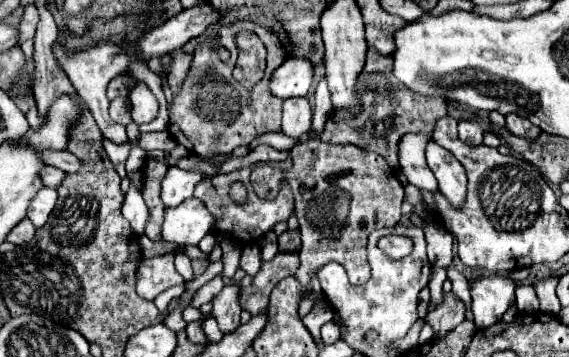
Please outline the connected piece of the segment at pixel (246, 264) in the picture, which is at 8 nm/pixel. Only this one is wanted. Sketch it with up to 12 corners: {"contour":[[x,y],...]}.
{"contour":[[246,245],[240,257],[240,269],[256,275],[262,265],[260,247]]}

